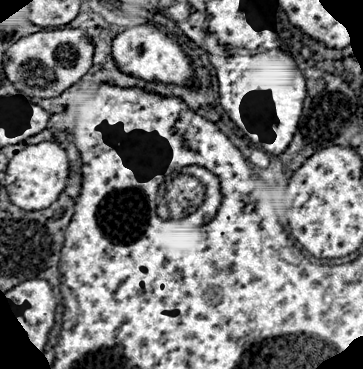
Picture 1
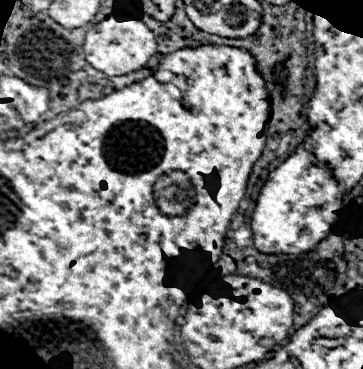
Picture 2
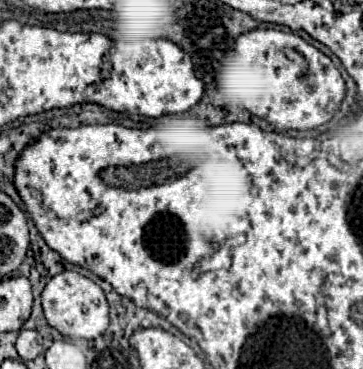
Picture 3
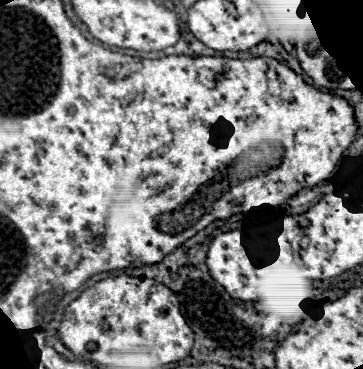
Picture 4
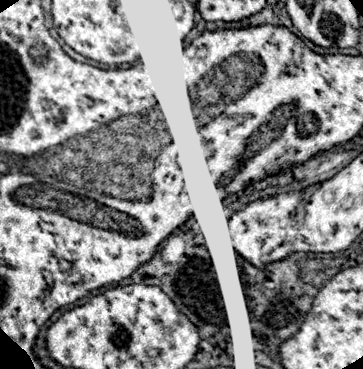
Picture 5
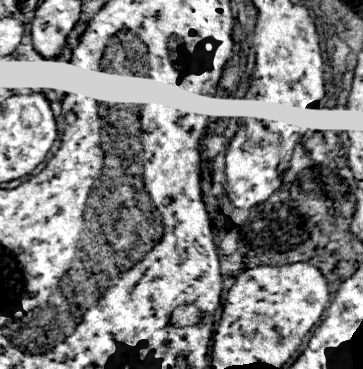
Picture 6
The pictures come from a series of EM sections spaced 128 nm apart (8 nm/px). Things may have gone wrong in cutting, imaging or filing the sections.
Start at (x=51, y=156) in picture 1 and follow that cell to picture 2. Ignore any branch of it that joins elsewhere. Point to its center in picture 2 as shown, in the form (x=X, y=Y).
(x=122, y=44)

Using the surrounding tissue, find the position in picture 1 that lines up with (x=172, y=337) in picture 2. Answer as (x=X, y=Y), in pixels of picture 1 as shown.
(x=310, y=267)

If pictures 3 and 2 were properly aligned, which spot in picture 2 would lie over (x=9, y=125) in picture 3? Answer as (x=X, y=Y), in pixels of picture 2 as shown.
(x=310, y=55)

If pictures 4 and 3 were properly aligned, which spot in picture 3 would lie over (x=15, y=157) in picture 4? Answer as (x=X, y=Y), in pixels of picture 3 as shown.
(x=319, y=282)

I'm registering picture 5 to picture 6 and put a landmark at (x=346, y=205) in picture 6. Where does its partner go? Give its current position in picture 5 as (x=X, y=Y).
(x=279, y=322)

